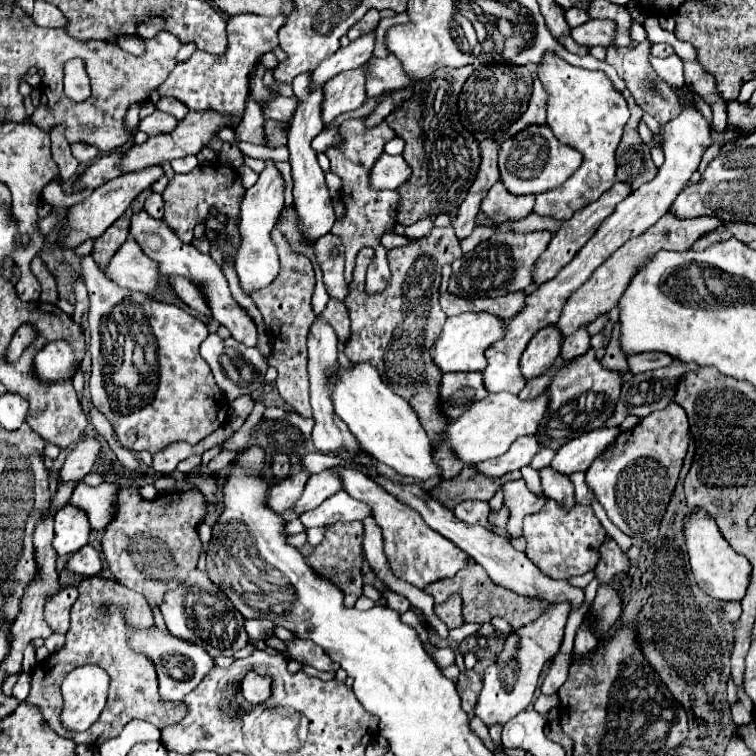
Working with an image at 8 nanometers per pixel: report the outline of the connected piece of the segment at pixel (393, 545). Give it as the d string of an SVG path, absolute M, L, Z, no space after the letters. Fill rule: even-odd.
M349 464L335 466L335 470L341 474L343 490L347 490L353 498L357 498L357 500L365 502L367 506L371 506L371 512L373 512L377 524L383 530L385 554L387 554L387 560L389 560L391 570L393 570L395 576L407 580L409 584L413 584L417 588L425 588L427 584L431 584L435 580L455 576L457 570L461 570L461 568L475 562L469 554L465 554L451 540L447 540L447 538L439 536L435 530L431 530L423 522L423 518L421 518L421 514L417 510L413 510L411 506L399 502L399 498L395 498L393 494L383 490L379 484L375 484L363 472L359 472L355 468L349 468Z

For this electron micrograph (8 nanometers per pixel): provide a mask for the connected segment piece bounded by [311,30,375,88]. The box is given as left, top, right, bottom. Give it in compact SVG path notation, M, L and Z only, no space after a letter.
M375 30L359 36L349 46L341 46L335 54L325 58L315 70L313 70L313 88L325 84L329 78L337 76L343 70L353 70L361 64L365 64L375 48Z

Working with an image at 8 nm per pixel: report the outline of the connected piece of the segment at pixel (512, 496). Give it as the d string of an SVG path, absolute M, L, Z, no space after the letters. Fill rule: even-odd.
M515 480L515 482L505 482L505 506L511 510L509 522L507 522L507 532L511 536L521 536L521 526L523 518L527 514L535 514L539 508L545 506L549 500L545 494L533 494L525 480Z

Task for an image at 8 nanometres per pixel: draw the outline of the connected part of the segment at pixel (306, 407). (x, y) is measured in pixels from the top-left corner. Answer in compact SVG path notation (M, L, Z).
M279 230L271 232L271 238L279 250L281 270L275 282L271 282L265 288L259 288L251 292L251 298L255 306L259 308L265 328L273 336L273 352L269 356L269 366L277 368L279 376L275 380L275 386L281 394L281 398L301 416L311 418L311 404L309 404L309 382L307 382L307 334L311 328L311 322L315 320L315 314L311 310L311 296L315 290L315 272L311 262L301 262L301 256L293 252L283 238Z

